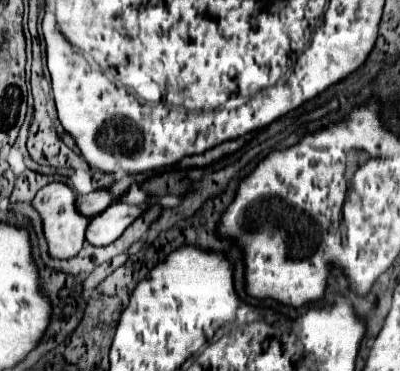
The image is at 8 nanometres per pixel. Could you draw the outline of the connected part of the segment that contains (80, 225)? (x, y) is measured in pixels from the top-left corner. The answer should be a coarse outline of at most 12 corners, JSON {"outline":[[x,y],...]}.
{"outline":[[59,181],[31,205],[43,221],[53,259],[71,259],[85,243],[89,219]]}

